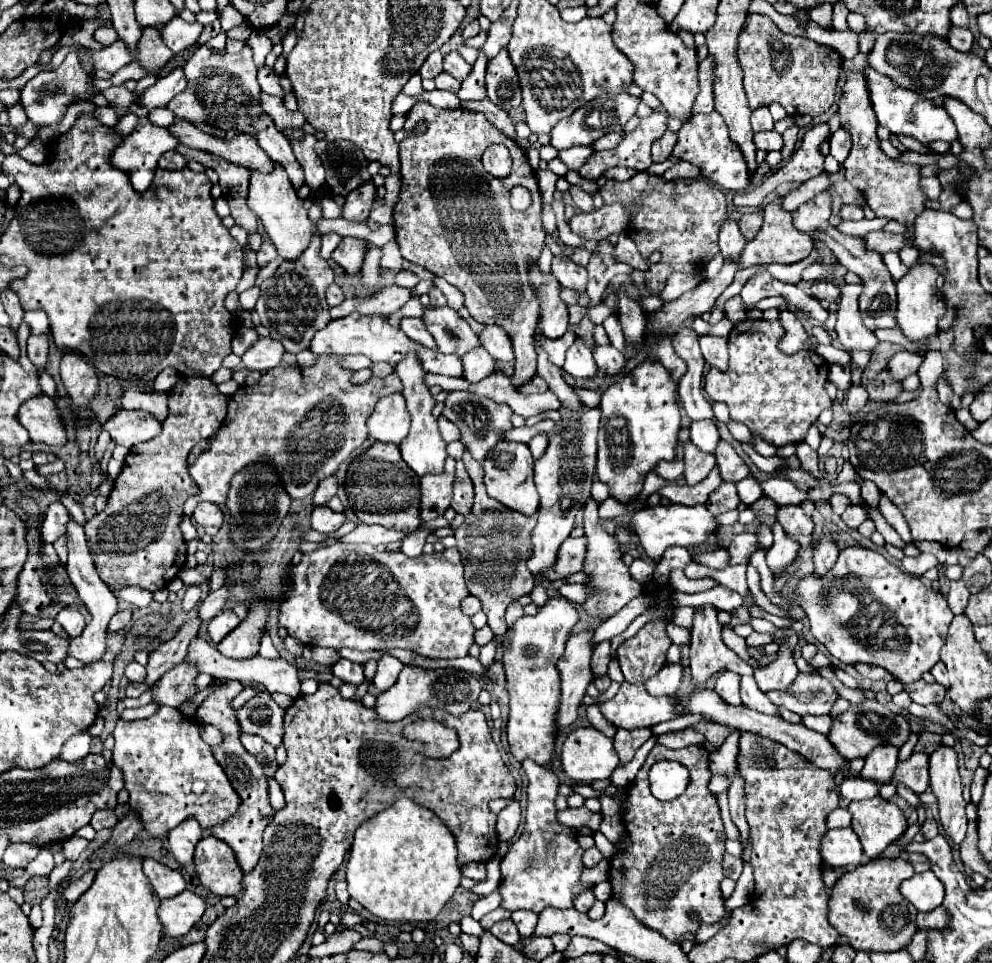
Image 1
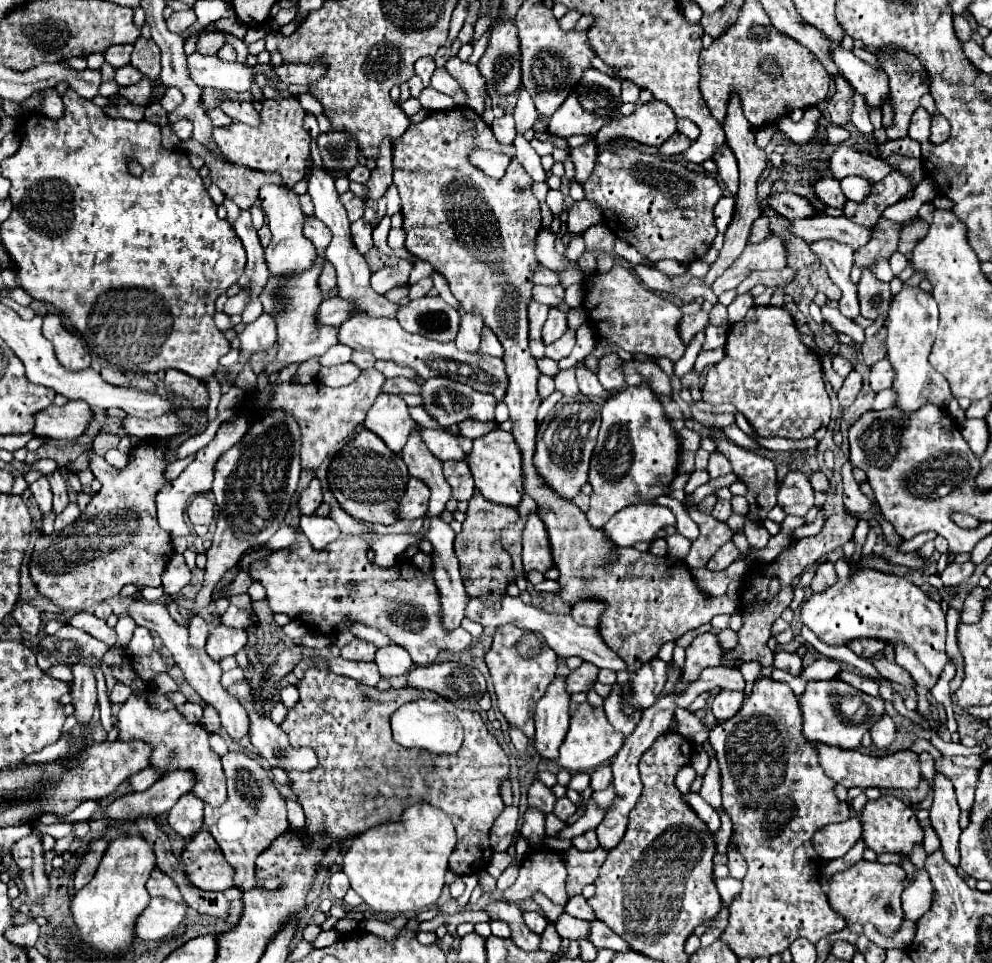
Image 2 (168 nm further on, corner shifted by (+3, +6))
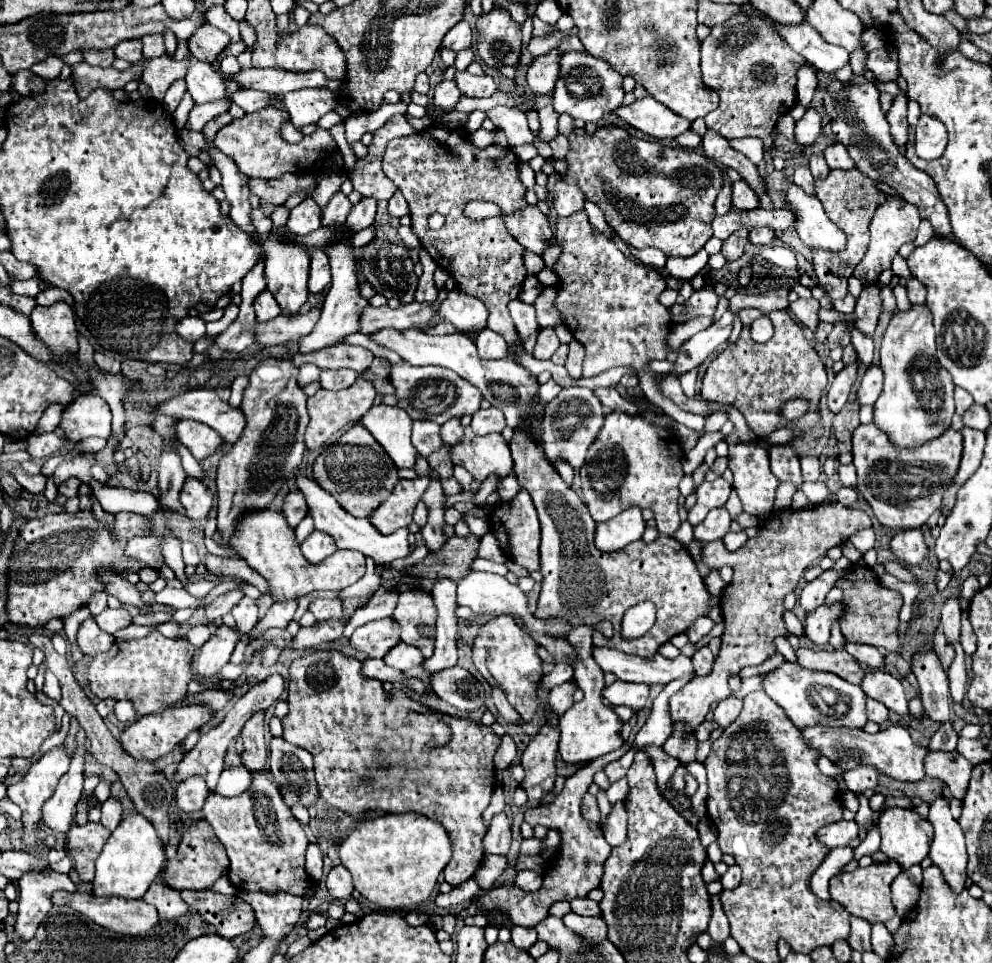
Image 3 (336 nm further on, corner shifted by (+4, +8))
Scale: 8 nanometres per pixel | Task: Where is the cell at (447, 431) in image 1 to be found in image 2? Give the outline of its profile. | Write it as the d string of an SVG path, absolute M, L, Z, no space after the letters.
M471 419L471 421L463 421L463 423L459 423L459 433L461 433L463 437L469 437L469 439L479 439L479 437L491 433L495 427L497 427L497 421L481 423L481 421Z

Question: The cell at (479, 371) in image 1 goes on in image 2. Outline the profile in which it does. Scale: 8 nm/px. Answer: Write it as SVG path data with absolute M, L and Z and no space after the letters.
M465 313L461 317L461 325L459 325L459 333L457 333L457 349L465 349L465 351L477 351L479 349L479 341L481 341L481 329L485 327L483 317L475 315L475 313Z

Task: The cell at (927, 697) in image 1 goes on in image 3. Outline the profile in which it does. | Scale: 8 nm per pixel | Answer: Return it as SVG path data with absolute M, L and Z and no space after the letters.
M846 643L844 647L858 663L862 663L868 669L882 669L884 667L884 655L872 647L872 645L860 645L860 643Z

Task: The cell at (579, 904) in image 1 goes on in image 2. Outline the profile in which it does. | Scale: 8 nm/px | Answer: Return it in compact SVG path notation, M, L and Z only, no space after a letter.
M579 895L579 897L571 897L571 899L567 901L565 909L567 909L567 913L569 913L571 917L585 919L585 921L593 921L593 919L595 919L593 909L589 907L589 903L587 903L587 901L585 901L581 895Z

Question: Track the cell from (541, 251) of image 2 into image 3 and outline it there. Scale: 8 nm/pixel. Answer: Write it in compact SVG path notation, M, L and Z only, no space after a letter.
M528 205L526 209L504 217L504 221L506 221L510 235L514 235L514 239L522 247L538 255L542 255L554 239L554 233L550 229L546 215L536 205Z

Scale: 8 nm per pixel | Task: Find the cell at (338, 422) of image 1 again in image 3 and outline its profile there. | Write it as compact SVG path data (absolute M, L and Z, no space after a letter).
M358 377L356 383L348 389L342 389L342 391L320 389L314 397L308 397L306 405L308 405L308 413L310 413L310 423L306 427L306 447L310 451L316 451L316 449L340 439L372 407L374 397L376 397L374 383L366 377Z

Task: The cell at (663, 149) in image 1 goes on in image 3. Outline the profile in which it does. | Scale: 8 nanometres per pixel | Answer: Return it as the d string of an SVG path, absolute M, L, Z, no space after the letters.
M686 131L686 133L678 135L674 141L676 141L676 145L678 145L678 147L684 147L684 149L694 149L694 147L698 147L698 145L700 145L702 137L700 137L700 135L696 135L694 131Z

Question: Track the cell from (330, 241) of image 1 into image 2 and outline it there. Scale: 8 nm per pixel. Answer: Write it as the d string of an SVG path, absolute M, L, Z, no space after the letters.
M311 215L311 217L307 217L305 223L303 223L303 235L315 245L319 257L323 257L323 249L327 247L327 241L331 241L329 229L327 229L319 219L315 219L315 217Z

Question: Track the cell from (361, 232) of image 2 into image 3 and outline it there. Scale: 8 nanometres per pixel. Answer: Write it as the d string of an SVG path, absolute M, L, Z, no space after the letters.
M364 197L360 203L352 207L346 219L346 227L350 229L350 233L358 233L360 229L374 223L374 215L376 215L376 201L370 197Z

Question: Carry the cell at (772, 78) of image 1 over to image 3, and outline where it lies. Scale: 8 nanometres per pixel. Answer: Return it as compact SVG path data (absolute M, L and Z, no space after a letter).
M736 15L728 19L722 25L712 27L712 33L702 43L702 77L706 87L718 91L726 89L730 95L720 95L720 105L712 113L704 117L706 127L720 133L726 139L738 139L738 137L760 137L764 141L764 149L772 147L770 133L778 121L780 115L790 111L796 103L796 71L802 65L810 65L798 55L788 43L782 43L778 39L778 31L770 27L762 17L756 15Z

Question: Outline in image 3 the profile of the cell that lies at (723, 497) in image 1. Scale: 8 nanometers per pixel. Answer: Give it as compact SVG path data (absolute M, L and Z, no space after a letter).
M716 507L714 511L710 511L706 515L706 519L694 527L694 537L698 541L714 541L714 539L722 539L728 531L730 531L730 515L726 511L726 507Z

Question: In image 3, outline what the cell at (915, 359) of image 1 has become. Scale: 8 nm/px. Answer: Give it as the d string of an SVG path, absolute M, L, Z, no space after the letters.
M870 365L864 373L860 389L858 389L858 403L872 405L874 399L878 399L880 391L882 391L882 369L878 365Z

